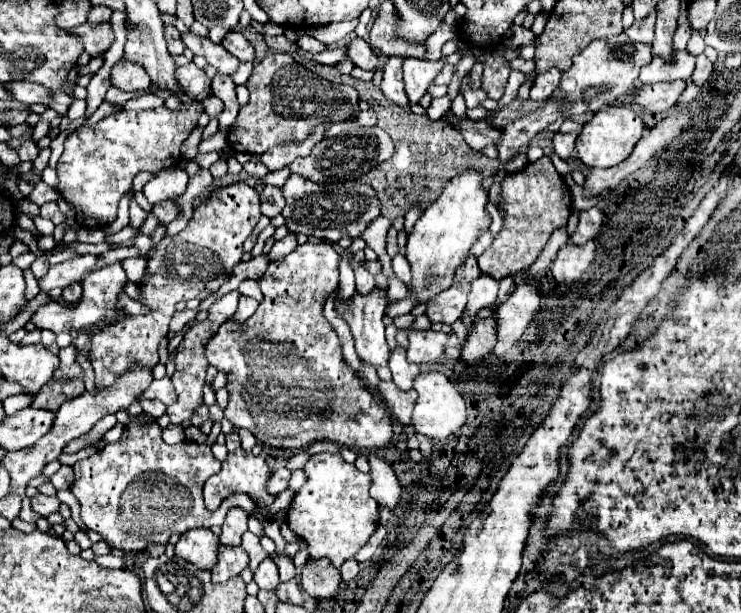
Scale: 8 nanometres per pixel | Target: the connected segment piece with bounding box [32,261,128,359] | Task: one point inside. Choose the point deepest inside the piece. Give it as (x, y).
(97, 308)

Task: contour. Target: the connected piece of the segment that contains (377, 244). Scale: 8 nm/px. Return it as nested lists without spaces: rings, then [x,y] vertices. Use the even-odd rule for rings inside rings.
[[[378,217],[378,219],[374,219],[374,223],[370,223],[370,227],[362,235],[362,239],[368,243],[368,247],[374,249],[376,255],[380,257],[384,273],[390,271],[390,257],[386,253],[386,233],[390,231],[390,227],[392,227],[390,219]]]

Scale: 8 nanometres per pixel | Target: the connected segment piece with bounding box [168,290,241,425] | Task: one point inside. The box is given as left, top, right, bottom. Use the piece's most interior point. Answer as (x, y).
(191, 364)

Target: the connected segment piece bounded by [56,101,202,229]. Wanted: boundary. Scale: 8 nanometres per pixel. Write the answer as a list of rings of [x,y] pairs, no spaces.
[[[198,101],[184,105],[180,113],[170,113],[166,107],[152,111],[118,111],[94,127],[80,127],[68,135],[56,173],[60,179],[60,195],[76,209],[76,223],[88,229],[108,227],[116,219],[118,201],[130,191],[136,173],[158,173],[172,165],[176,167],[182,159],[180,145],[196,127],[200,113]]]

